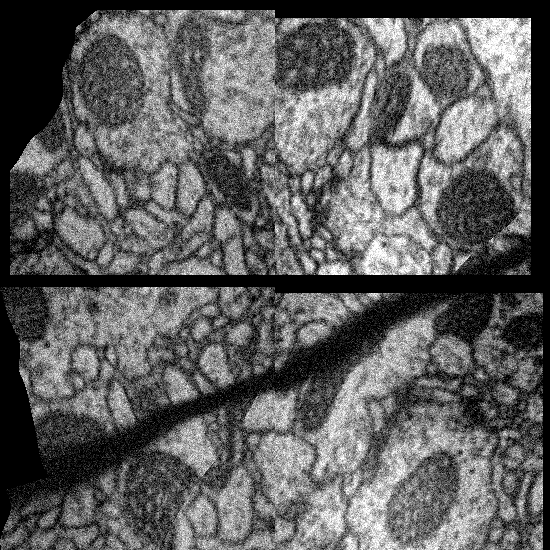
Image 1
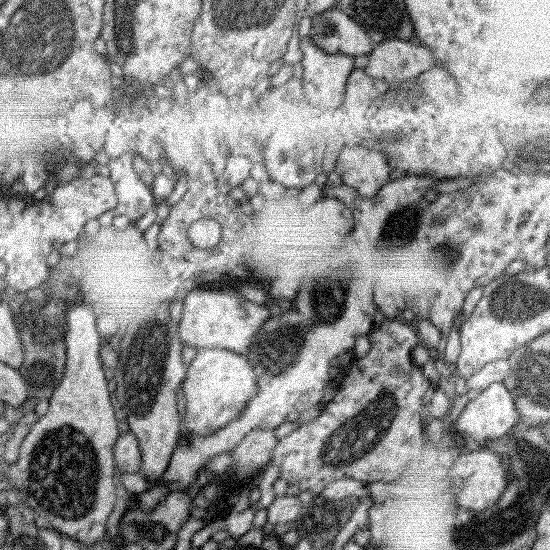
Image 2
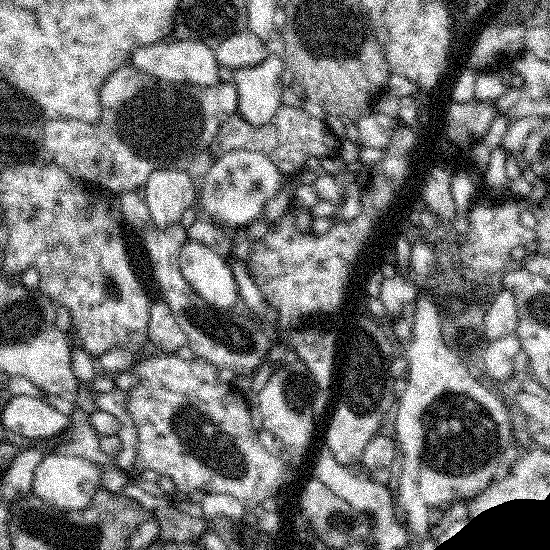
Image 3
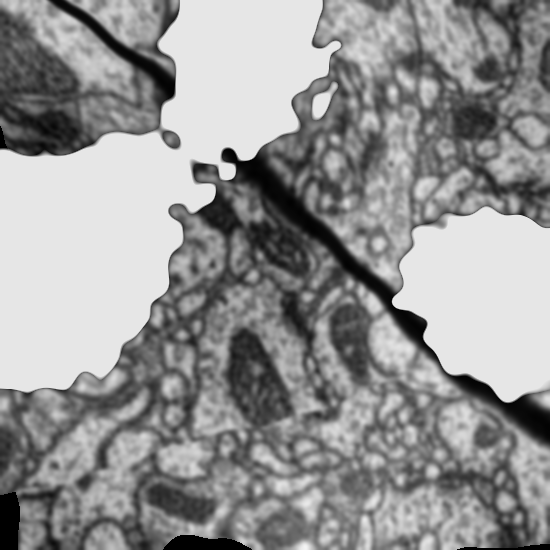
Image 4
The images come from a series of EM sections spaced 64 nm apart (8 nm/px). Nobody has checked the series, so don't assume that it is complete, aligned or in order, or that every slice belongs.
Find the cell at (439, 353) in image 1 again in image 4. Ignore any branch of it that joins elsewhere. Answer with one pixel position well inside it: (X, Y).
(241, 258)

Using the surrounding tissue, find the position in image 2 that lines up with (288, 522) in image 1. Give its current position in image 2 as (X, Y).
(214, 452)

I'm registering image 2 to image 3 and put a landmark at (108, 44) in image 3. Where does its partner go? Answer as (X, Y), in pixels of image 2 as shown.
(450, 48)

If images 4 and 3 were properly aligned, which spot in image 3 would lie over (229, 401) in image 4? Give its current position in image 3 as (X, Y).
(177, 445)

